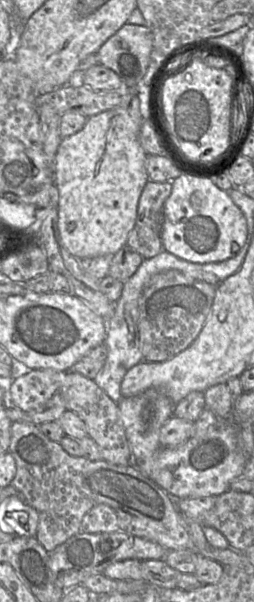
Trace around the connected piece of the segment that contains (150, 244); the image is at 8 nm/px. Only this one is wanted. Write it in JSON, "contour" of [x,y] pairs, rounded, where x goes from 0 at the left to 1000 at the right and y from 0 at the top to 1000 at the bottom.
{"contour":[[[583,301],[547,329],[531,375],[500,409],[563,430],[594,430],[642,417],[634,382],[642,346],[677,317],[677,304]]]}

